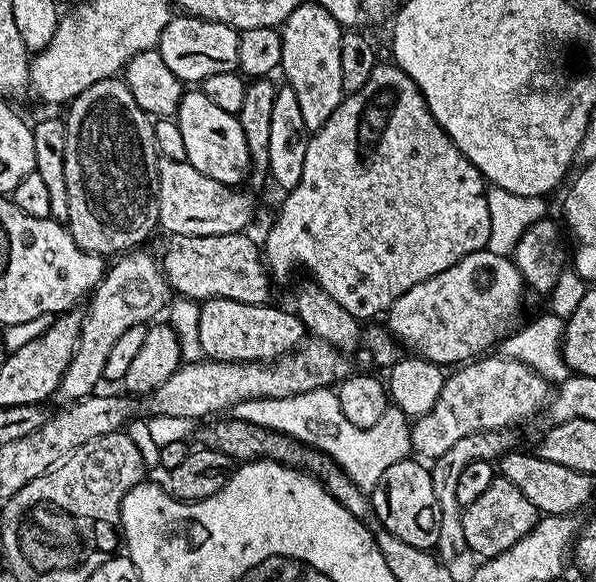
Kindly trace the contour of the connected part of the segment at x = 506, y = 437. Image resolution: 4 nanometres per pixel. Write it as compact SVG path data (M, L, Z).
M512 429L508 430L480 430L474 434L463 436L463 440L457 441L452 448L447 448L443 456L432 459L429 475L431 476L431 488L435 488L435 500L437 501L437 513L441 519L441 531L436 549L445 554L457 554L466 549L463 536L463 524L461 523L462 506L459 500L455 500L455 491L459 485L459 475L467 464L475 464L475 460L496 463L502 454L508 454L514 449Z

